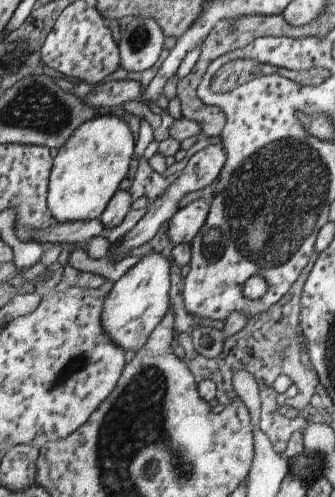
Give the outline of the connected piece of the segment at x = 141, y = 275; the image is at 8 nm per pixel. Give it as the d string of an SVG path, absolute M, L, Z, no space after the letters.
M154 250L141 257L142 260L138 260L127 274L113 284L110 294L104 300L104 310L100 320L100 324L104 324L102 330L116 346L124 348L124 351L132 350L135 353L146 344L154 328L168 312L172 276L170 257L166 258L161 252Z

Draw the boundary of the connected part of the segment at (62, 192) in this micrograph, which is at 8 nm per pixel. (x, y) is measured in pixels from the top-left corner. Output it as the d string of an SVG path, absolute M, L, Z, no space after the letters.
M113 114L88 120L70 136L53 158L47 185L47 209L58 225L100 219L130 170L135 143L130 126Z

